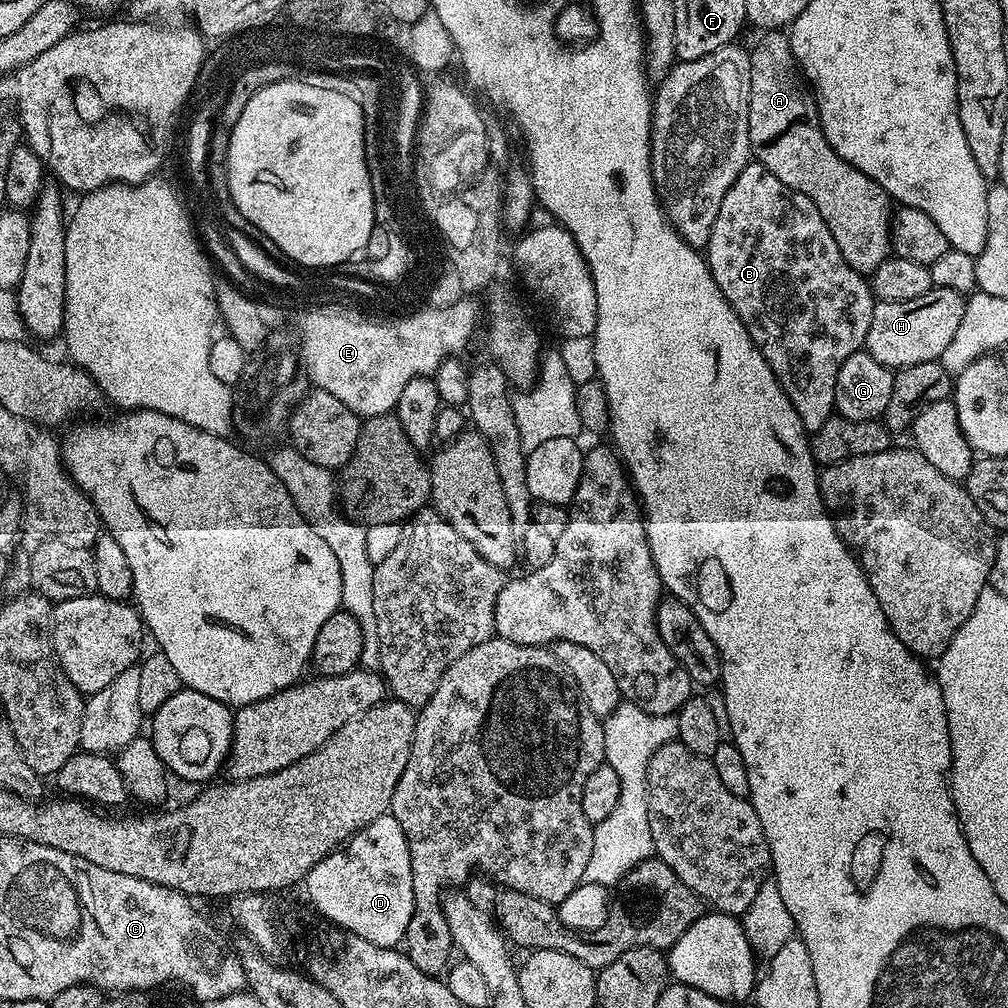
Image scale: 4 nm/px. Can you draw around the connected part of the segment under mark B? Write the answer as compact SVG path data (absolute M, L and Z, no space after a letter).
M749 162L744 167L742 174L738 174L734 186L730 186L726 198L722 198L722 210L718 210L718 218L710 230L706 259L714 282L718 282L718 290L722 290L722 294L726 298L726 302L730 302L734 314L738 314L738 318L746 326L754 346L758 346L758 350L762 354L762 358L766 358L770 370L774 370L786 398L790 398L794 410L798 410L798 418L802 418L805 432L811 434L822 430L825 422L836 412L838 370L842 370L842 362L846 362L846 358L850 358L850 354L864 348L866 334L870 330L874 297L869 281L861 273L855 272L846 262L846 258L842 258L842 250L838 250L838 242L834 242L834 234L830 234L826 222L822 222L822 214L818 214L814 202L810 202L810 198L806 198L806 194L798 194L787 188L782 182L778 182L778 178L774 178L774 174L770 174L770 170L766 170L755 162Z

